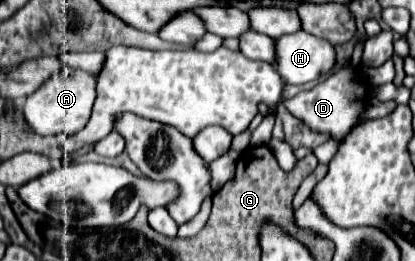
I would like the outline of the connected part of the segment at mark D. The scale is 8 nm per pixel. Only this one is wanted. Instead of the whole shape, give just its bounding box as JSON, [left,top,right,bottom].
[285,68,369,138]

